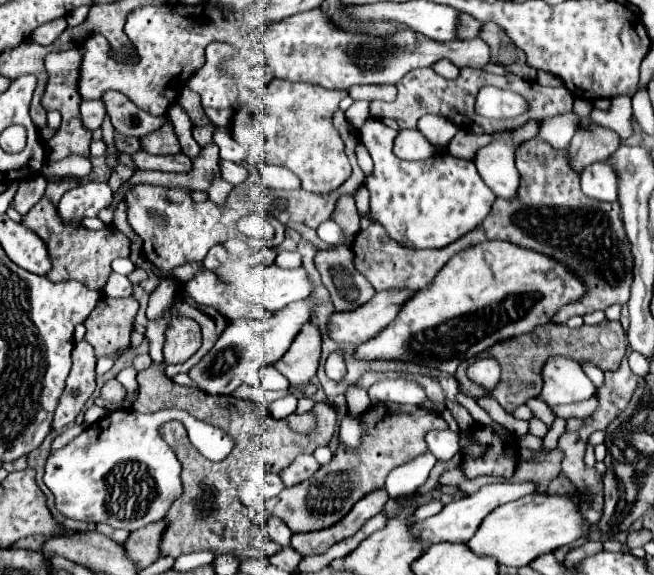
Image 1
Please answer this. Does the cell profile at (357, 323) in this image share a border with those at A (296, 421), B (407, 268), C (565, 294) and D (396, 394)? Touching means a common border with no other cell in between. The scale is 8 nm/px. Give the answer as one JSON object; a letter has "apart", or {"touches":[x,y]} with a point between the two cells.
{"A":"apart","B":{"touches":[397,287]},"C":{"touches":[390,322]},"D":"apart"}

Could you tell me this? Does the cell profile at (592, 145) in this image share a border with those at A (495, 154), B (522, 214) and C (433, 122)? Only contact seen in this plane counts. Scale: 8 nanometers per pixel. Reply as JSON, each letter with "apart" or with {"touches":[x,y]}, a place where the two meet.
{"A":"apart","B":{"touches":[571,162]},"C":"apart"}

